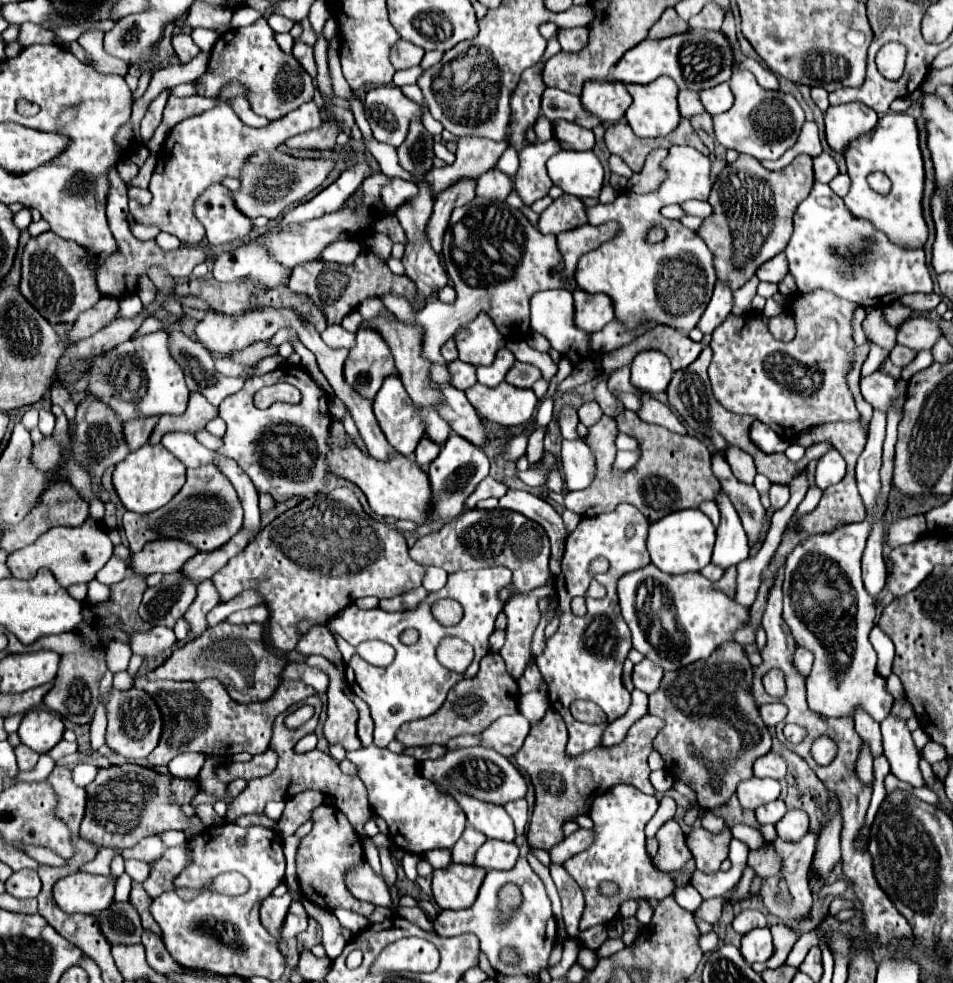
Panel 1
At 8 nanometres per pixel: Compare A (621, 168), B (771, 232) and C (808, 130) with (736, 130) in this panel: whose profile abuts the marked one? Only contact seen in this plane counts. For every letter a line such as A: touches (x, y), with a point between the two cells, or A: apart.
A: apart
B: touches (751, 156)
C: touches (788, 148)

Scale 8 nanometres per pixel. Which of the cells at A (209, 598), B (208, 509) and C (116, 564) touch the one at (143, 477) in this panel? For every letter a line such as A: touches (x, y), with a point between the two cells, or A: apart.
A: apart
B: touches (165, 503)
C: apart

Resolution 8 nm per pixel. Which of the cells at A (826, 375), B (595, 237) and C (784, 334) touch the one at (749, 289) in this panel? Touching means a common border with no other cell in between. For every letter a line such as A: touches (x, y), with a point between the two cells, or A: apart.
A: touches (741, 314)
B: apart
C: apart

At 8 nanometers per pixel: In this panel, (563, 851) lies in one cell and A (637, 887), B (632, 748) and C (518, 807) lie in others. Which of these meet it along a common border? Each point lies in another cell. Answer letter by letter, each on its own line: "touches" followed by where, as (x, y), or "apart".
A: touches (580, 850)
B: touches (555, 843)
C: apart

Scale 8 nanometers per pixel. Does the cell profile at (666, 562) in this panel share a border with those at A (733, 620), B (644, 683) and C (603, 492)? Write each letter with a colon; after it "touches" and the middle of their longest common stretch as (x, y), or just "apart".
A: touches (671, 573)
B: apart
C: touches (675, 510)

